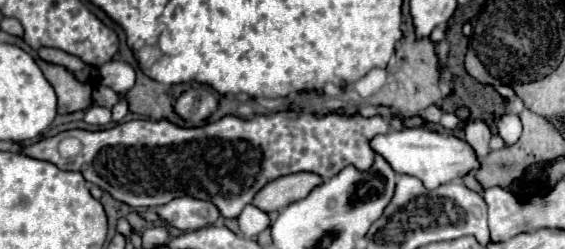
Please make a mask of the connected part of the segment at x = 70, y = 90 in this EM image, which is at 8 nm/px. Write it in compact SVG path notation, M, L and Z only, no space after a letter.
M32 53L32 57L38 63L38 67L42 69L48 83L56 91L58 113L72 113L72 111L80 111L80 109L86 109L92 105L92 101L90 101L92 83L76 81L70 71L66 71L64 67L50 65L50 63L42 61L36 53Z

